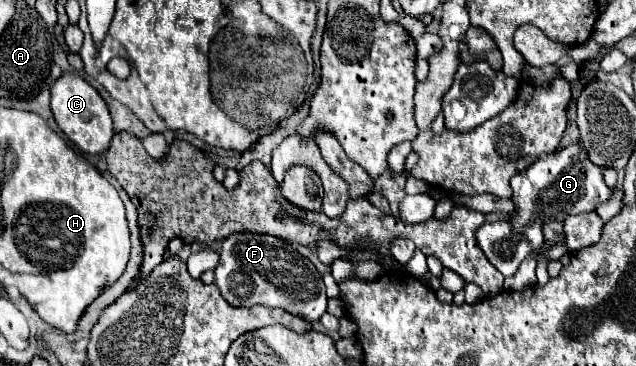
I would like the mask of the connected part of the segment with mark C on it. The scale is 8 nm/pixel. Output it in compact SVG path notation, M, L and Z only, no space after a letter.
M62 74L52 86L52 112L60 130L86 154L104 154L110 148L114 126L106 102L86 80L78 74Z

